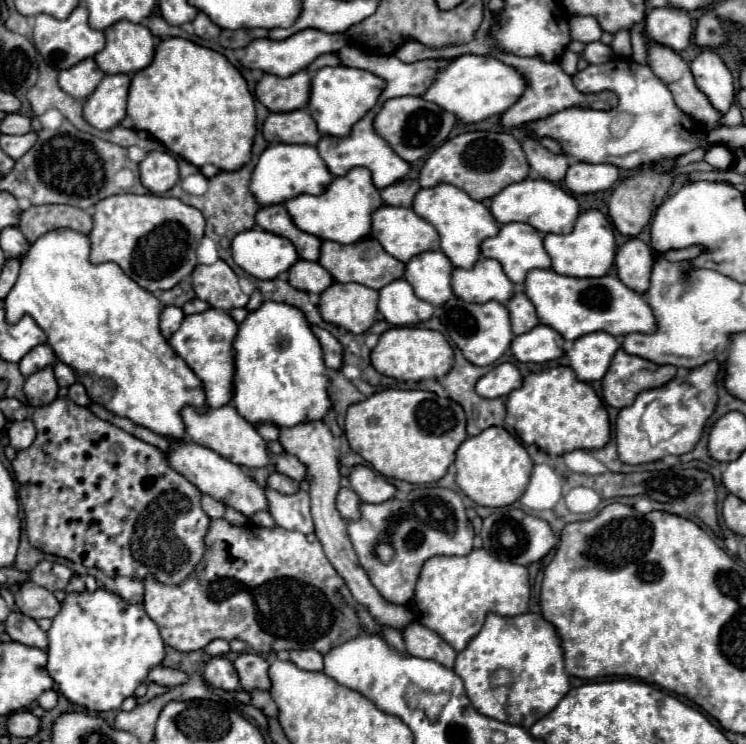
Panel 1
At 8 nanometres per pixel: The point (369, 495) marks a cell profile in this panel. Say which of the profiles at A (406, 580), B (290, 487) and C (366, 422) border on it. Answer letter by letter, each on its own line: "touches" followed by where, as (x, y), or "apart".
A: touches (379, 502)
B: apart
C: touches (377, 471)

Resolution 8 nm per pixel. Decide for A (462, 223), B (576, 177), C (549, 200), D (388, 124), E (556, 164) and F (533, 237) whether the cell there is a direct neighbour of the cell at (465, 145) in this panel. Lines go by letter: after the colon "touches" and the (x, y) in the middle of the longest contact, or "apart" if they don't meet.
A: touches (457, 187)
B: apart
C: touches (509, 184)
D: touches (434, 149)
E: touches (526, 158)
F: apart

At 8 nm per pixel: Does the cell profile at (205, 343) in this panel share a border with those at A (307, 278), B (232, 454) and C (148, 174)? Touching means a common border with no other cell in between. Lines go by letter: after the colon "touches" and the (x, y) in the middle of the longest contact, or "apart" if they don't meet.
A: apart
B: touches (219, 406)
C: apart

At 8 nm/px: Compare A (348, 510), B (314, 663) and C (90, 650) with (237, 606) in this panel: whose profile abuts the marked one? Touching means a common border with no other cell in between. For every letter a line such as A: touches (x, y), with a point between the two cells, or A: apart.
A: apart
B: touches (308, 648)
C: touches (155, 623)

